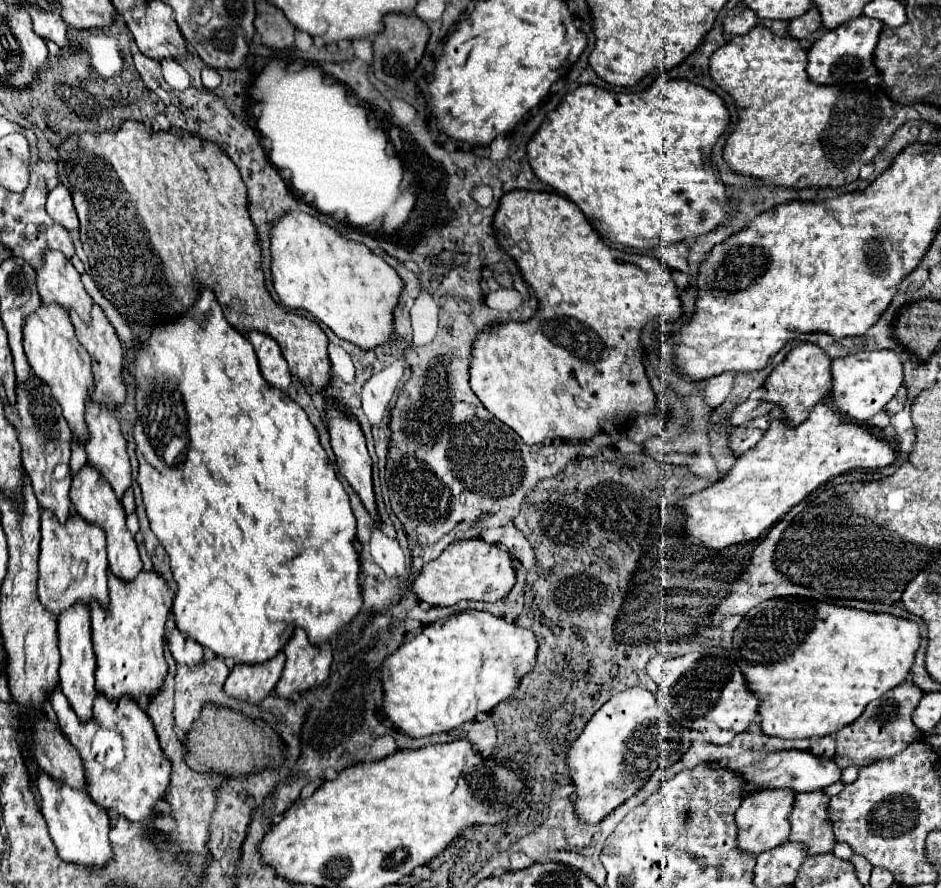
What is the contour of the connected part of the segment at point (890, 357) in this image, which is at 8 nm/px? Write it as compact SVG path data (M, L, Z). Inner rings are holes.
M873 350L855 352L845 358L831 362L831 398L833 410L853 424L863 424L885 408L885 404L895 396L897 388L903 384L903 366L895 350Z

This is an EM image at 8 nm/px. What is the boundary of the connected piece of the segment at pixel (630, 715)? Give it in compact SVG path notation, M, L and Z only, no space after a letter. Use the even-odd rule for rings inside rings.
M629 688L605 702L567 752L567 768L575 786L573 806L585 824L597 824L631 798L661 764L677 762L689 748L689 730L671 726L669 716L645 688Z

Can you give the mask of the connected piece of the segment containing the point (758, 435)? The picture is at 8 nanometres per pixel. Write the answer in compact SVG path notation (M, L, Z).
M761 416L761 418L755 418L751 422L745 422L745 424L737 426L737 428L733 428L729 432L729 446L727 446L727 450L733 456L739 456L739 454L747 452L747 448L755 446L763 438L763 434L767 432L769 424L771 424L769 416Z

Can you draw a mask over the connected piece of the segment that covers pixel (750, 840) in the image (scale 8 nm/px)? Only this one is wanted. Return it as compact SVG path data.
M757 790L745 796L735 812L735 822L739 828L737 834L739 850L757 856L759 852L773 850L775 846L783 844L789 836L789 814L793 810L793 800L795 800L795 792L791 790Z

